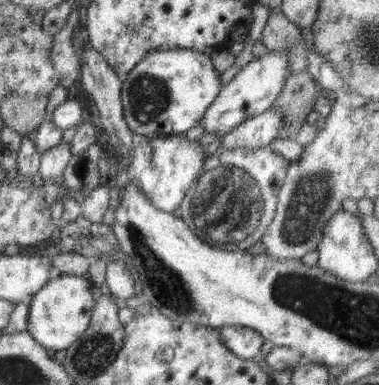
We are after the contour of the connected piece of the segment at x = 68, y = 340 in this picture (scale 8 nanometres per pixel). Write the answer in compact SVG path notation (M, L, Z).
M60 275L57 279L48 280L48 283L42 287L42 290L28 303L28 329L32 337L47 349L56 351L70 347L79 337L88 329L90 325L93 307L95 306L92 283L86 277L73 275Z

